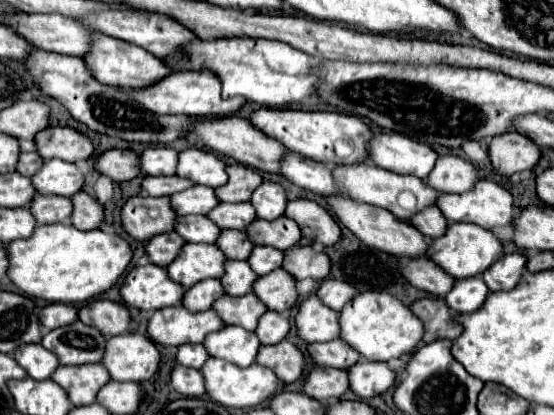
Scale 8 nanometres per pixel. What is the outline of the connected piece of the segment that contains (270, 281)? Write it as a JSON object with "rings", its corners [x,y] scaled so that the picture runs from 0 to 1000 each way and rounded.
{"rings":[[[495,648],[495,658],[484,658],[480,667],[466,667],[458,677],[455,701],[484,745],[491,749],[520,749],[534,730],[534,672],[523,667],[513,648]]]}

